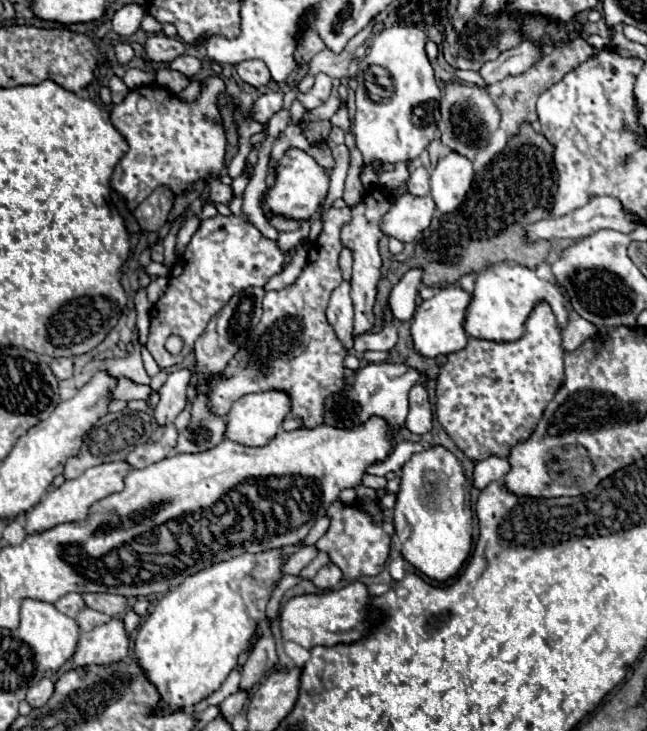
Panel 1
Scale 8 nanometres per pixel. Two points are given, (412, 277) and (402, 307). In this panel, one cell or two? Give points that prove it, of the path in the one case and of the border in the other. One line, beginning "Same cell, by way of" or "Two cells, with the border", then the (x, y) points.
Same cell, by way of (408, 292)

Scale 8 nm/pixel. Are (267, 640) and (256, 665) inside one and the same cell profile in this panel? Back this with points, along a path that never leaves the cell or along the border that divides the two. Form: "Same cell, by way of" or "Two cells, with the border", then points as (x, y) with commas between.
Same cell, by way of (253, 659)

